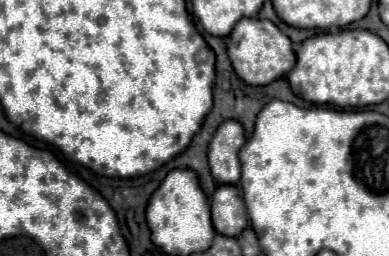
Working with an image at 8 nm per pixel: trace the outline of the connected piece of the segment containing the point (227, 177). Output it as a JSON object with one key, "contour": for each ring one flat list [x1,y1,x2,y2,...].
{"contour":[[226,120,218,126,208,148,208,162,218,184,238,184,240,160,238,150,246,142,244,128,236,120]]}

